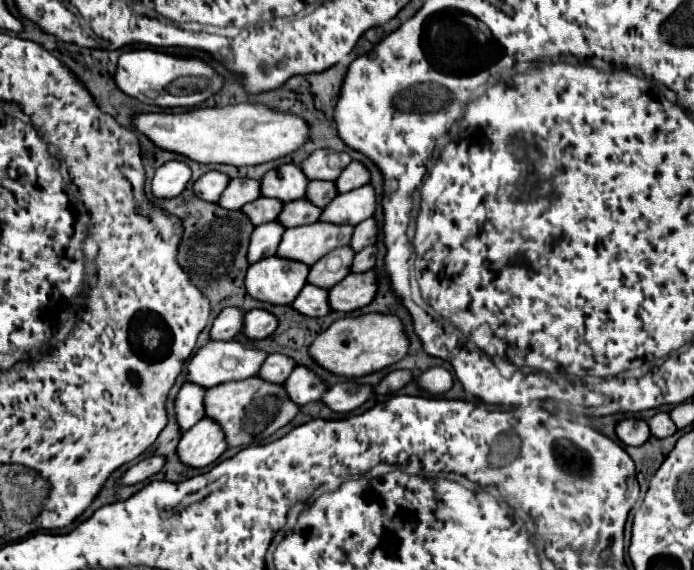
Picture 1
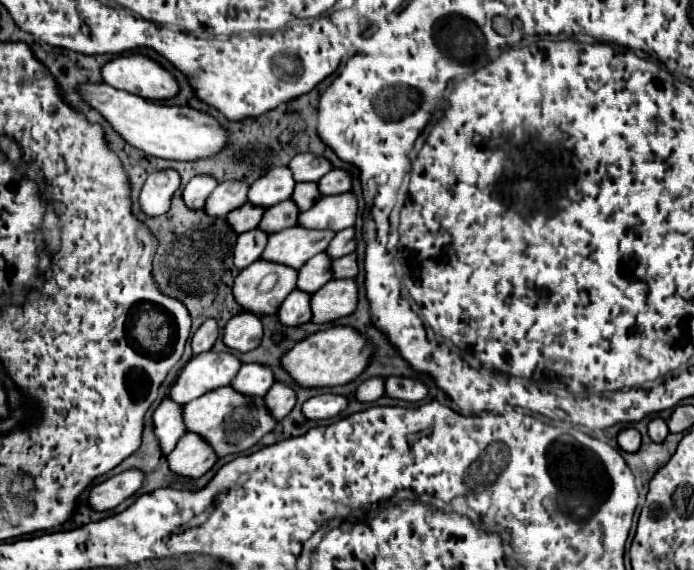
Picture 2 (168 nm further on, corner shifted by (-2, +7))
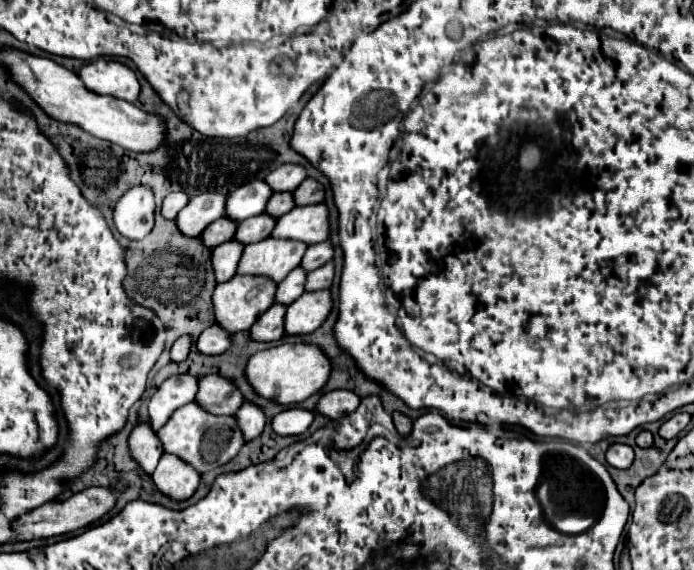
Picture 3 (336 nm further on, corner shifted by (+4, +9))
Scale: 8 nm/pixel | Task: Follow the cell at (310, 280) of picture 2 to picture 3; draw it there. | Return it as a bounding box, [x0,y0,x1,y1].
[274,267,306,305]

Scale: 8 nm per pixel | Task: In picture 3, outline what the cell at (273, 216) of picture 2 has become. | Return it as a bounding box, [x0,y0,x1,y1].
[234,213,276,245]

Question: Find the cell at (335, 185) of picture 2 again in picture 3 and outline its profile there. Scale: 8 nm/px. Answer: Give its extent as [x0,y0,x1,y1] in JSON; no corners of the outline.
[292,179,324,205]

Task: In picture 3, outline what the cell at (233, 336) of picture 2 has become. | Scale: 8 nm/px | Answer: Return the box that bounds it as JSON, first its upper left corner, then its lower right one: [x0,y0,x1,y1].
[196,325,230,355]

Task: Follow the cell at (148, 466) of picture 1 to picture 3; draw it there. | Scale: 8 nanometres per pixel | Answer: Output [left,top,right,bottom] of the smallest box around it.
[10,487,116,543]

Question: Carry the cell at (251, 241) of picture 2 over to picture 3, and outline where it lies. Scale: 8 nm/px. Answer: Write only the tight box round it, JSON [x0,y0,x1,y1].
[212,239,244,283]

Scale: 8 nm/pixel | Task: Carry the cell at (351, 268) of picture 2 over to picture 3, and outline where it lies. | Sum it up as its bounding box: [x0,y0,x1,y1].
[304,263,334,291]

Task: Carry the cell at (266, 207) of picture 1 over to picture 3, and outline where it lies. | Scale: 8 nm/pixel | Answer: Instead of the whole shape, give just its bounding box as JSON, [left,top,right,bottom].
[200,217,236,249]

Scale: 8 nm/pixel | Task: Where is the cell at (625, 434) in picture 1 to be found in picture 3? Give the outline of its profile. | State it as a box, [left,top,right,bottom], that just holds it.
[606,443,634,469]

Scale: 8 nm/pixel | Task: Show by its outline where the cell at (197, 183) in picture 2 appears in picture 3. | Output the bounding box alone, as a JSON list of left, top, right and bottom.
[162,193,188,219]

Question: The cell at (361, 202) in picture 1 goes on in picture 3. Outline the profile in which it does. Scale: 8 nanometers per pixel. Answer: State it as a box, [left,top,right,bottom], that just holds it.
[270,203,328,245]

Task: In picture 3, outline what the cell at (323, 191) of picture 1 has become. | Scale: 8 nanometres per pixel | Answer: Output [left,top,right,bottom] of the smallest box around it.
[264,193,294,217]

